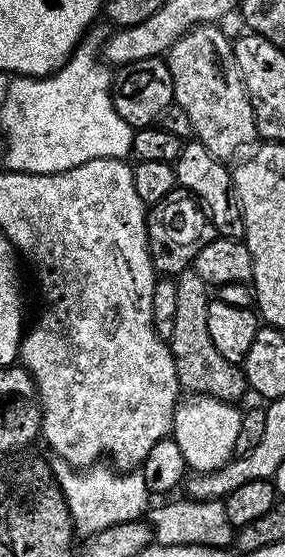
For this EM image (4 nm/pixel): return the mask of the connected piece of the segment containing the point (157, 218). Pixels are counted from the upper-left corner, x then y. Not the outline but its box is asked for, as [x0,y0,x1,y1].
[147,188,217,276]

